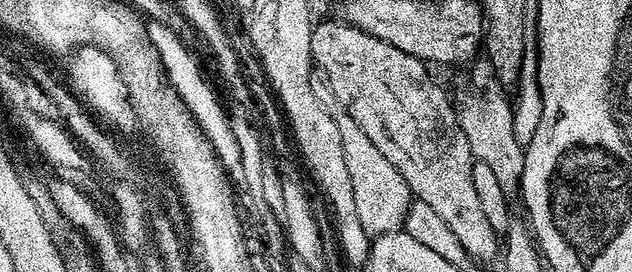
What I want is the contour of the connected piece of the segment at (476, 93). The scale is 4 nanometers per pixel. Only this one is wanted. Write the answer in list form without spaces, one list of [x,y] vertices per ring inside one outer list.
[[[486,58],[471,61],[472,73],[468,76],[468,85],[464,92],[455,93],[454,107],[456,117],[462,126],[462,134],[466,134],[466,142],[470,142],[473,157],[479,163],[490,166],[490,171],[498,177],[502,190],[512,198],[519,193],[520,180],[523,178],[524,149],[514,136],[513,105],[508,102],[505,85],[496,79],[496,71]]]

